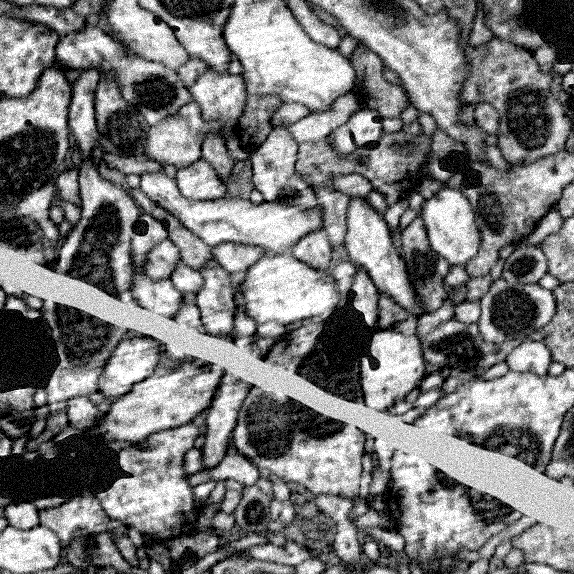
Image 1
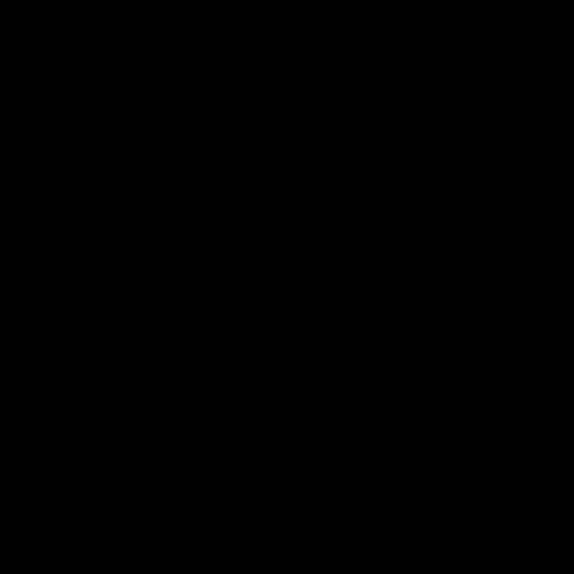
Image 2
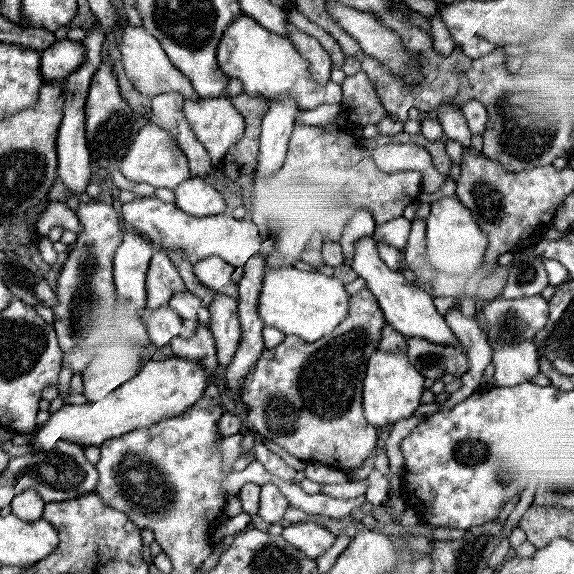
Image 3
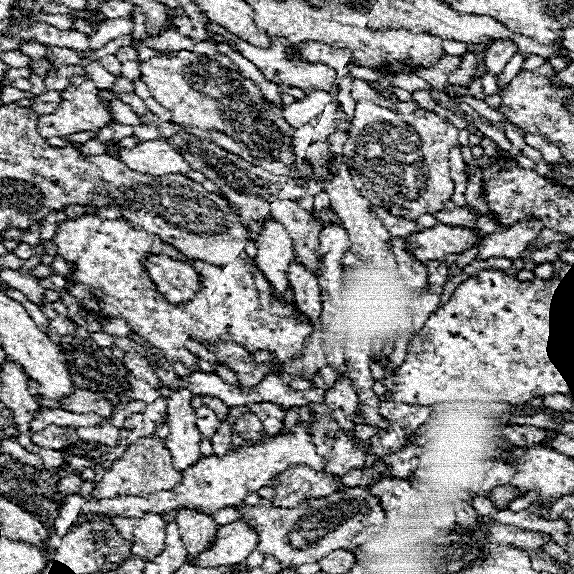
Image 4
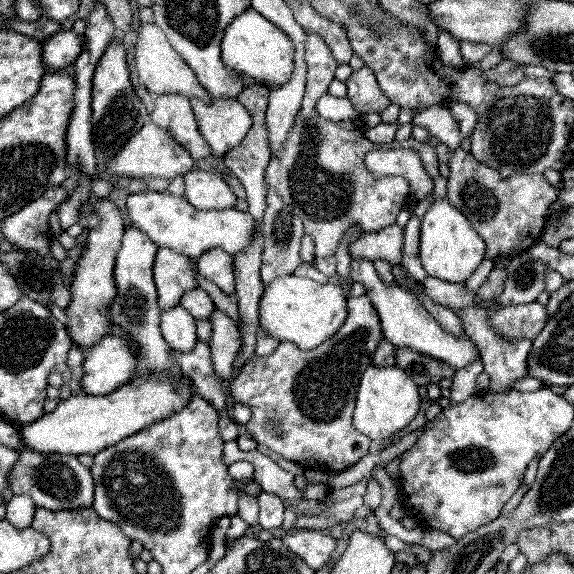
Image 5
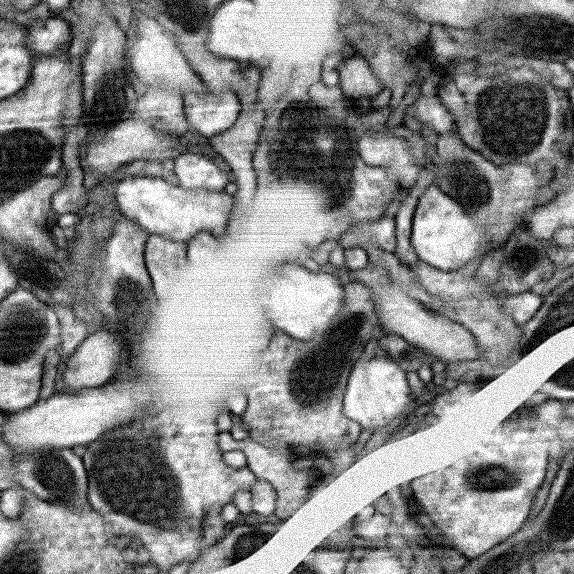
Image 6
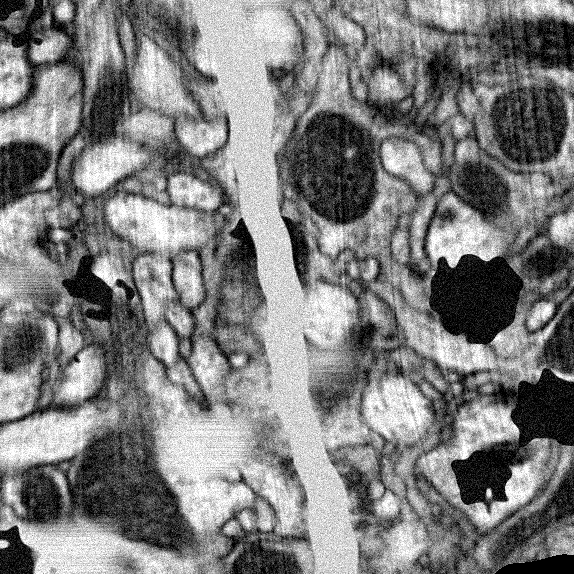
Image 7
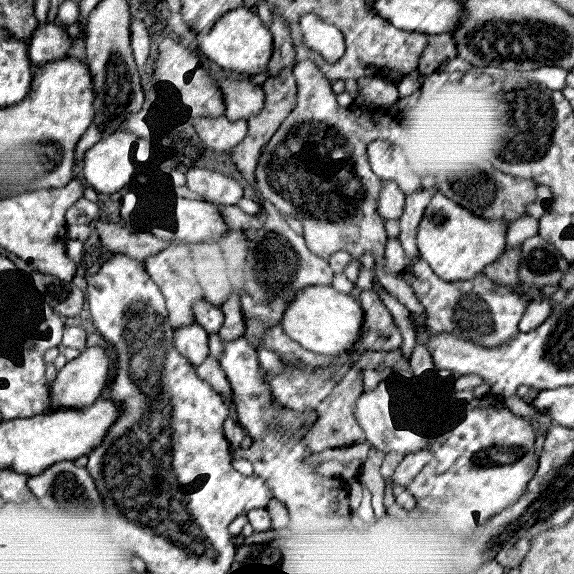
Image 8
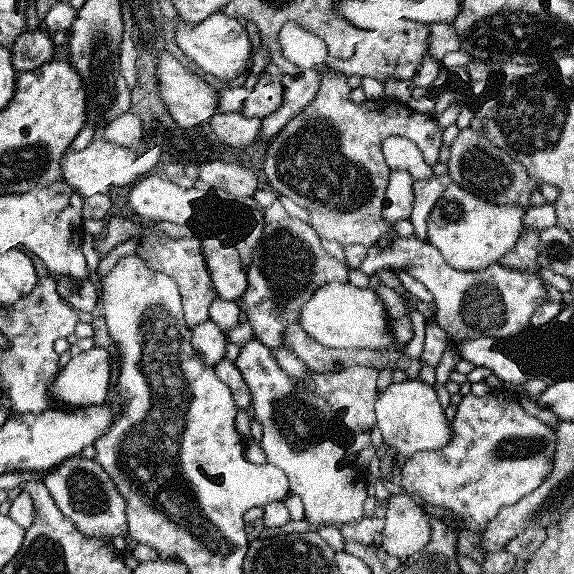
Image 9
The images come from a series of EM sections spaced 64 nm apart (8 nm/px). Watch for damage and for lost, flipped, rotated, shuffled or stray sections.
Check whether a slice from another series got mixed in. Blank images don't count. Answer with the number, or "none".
4

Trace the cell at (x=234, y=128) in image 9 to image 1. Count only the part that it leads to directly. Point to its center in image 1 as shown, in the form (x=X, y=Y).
(x=222, y=96)

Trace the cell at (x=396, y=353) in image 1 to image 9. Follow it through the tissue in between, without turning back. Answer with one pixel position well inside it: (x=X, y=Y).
(x=408, y=414)

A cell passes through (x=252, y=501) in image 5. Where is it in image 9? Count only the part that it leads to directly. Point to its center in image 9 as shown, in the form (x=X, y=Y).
(x=275, y=514)

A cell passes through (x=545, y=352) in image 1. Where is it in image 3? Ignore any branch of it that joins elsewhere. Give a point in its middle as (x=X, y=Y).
(x=515, y=363)

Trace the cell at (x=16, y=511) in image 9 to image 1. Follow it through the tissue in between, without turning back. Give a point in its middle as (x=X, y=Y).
(x=21, y=514)

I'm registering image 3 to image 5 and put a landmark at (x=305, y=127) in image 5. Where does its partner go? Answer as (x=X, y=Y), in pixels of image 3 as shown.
(x=299, y=134)

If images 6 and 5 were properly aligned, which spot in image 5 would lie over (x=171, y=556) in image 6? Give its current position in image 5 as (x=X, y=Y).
(x=180, y=569)

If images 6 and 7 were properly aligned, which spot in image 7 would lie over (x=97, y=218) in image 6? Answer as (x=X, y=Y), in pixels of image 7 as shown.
(x=88, y=233)

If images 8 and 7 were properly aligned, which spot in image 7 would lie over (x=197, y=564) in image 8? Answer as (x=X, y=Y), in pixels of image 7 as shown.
(x=188, y=566)

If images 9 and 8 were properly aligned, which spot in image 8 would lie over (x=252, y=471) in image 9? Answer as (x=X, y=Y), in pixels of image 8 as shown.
(x=239, y=478)

